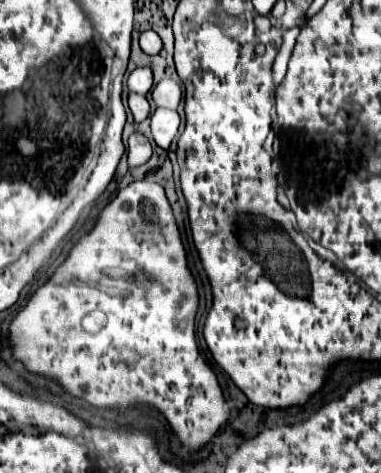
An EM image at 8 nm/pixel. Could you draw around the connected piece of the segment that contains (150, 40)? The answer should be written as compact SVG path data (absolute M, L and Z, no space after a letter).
M151 30L143 32L141 34L141 50L145 54L159 54L159 50L161 50L161 38L159 38L159 34L151 32Z

